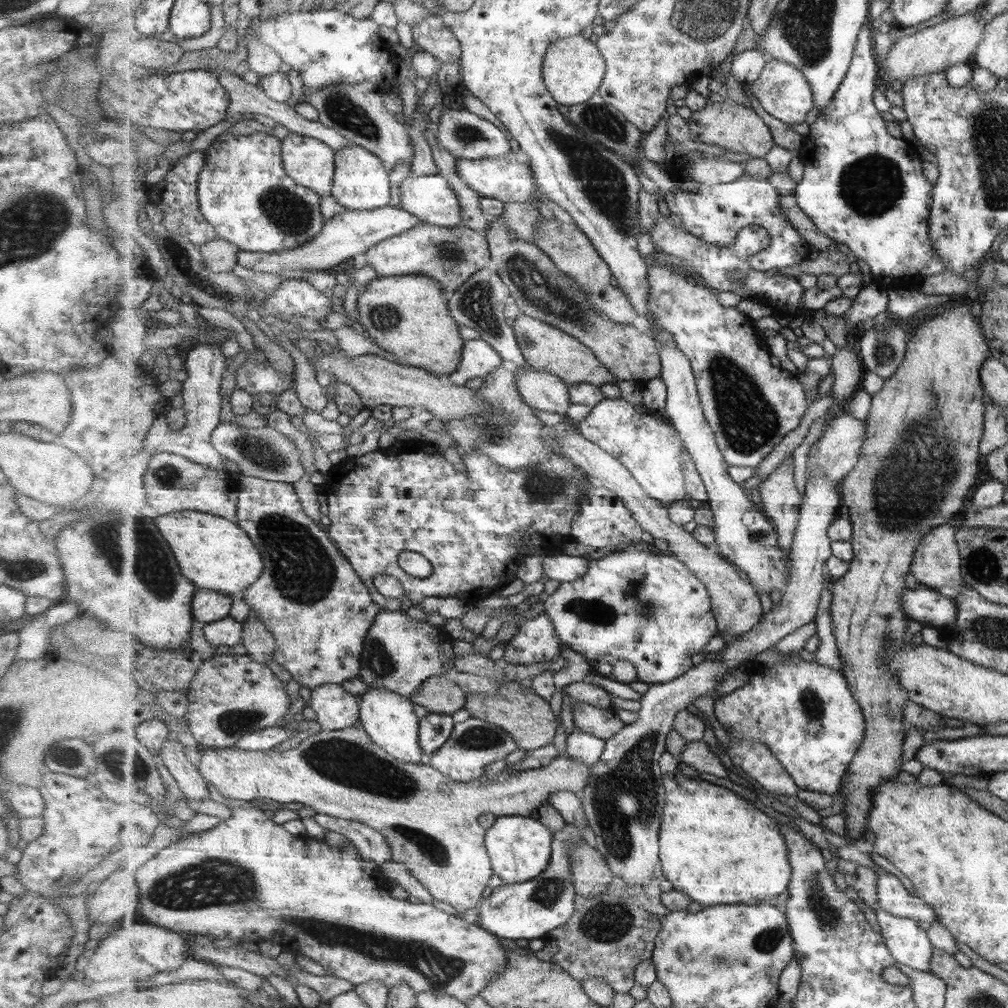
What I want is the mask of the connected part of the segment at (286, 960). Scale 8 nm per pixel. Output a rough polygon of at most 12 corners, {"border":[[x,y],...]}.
{"border":[[284,949],[277,960],[290,970],[293,986],[306,985],[322,1000],[355,991],[356,984],[333,975],[317,976]]}

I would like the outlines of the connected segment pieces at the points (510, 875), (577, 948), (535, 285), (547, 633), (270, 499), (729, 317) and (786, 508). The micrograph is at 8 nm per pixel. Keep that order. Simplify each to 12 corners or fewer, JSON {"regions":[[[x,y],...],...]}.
{"regions":[[[499,817],[485,831],[503,884],[543,875],[555,839],[543,822]],[[662,870],[578,894],[535,953],[616,992],[636,984],[663,918]],[[502,216],[485,235],[522,314],[575,336],[617,378],[661,377],[648,332],[597,312]],[[541,613],[521,626],[521,654],[530,665],[562,656],[563,640],[551,617]],[[241,475],[244,599],[311,689],[359,678],[383,608],[292,484]],[[649,262],[657,329],[691,361],[729,467],[810,404],[756,321]],[[794,452],[758,485],[790,564],[804,496]]]}

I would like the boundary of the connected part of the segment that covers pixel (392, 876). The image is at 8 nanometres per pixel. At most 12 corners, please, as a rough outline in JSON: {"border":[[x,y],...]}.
{"border":[[379,864],[384,879],[395,881],[420,903],[436,898],[404,864]]}

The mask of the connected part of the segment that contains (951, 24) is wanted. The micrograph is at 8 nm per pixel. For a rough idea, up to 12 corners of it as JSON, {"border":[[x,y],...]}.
{"border":[[980,9],[917,32],[893,25],[882,87],[972,62]]}

